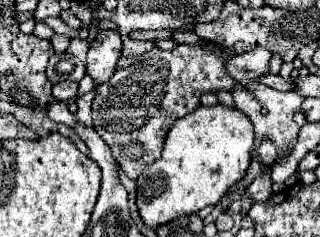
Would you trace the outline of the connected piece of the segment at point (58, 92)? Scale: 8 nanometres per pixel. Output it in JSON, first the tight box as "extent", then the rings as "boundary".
{"extent":[52,81,78,101],"boundary":[[[60,81],[52,87],[52,97],[56,101],[70,101],[78,95],[78,83],[74,81]]]}

